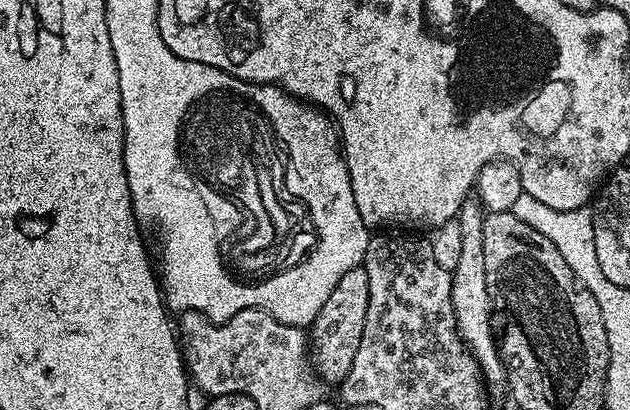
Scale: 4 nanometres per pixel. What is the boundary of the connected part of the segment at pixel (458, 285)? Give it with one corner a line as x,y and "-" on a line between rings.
464,200
459,206
457,220
461,227
461,256
457,267
451,270
451,294
453,295
453,311
455,326
459,328
459,336
463,344
471,350
483,376
488,382
502,382
505,377
503,361
499,358
497,333
493,328
493,314
489,291
485,287
485,242
483,241
483,219
485,210
478,200

